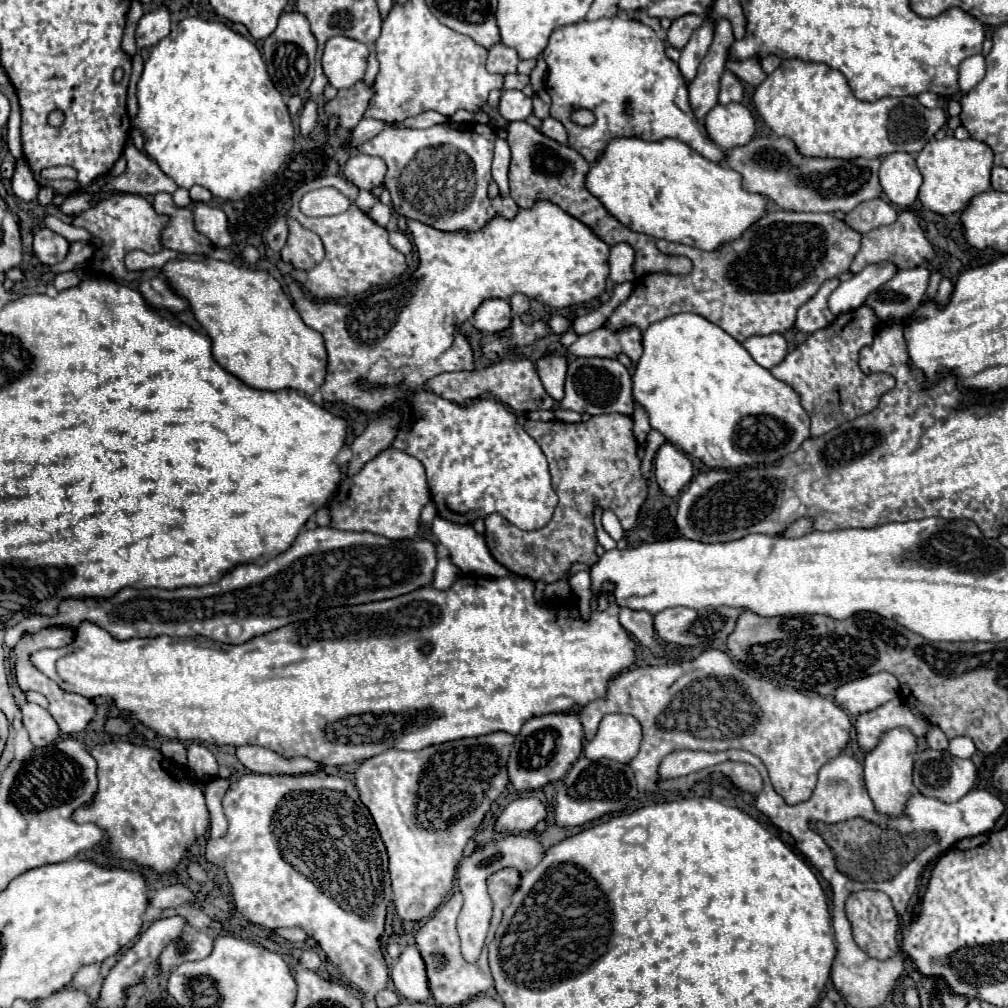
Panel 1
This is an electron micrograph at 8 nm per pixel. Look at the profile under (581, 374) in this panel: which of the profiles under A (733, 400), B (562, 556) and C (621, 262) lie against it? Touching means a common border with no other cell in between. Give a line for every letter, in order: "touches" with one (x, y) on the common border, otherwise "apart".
A: touches (631, 386)
B: touches (611, 413)
C: apart

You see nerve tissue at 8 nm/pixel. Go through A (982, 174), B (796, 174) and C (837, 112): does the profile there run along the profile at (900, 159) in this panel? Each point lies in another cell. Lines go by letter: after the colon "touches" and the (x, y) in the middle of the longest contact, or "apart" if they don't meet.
A: touches (921, 176)
B: touches (878, 177)
C: touches (898, 151)

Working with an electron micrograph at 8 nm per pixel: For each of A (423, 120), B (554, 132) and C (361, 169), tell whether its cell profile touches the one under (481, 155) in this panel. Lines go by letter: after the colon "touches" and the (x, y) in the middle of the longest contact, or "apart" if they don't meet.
A: touches (422, 128)
B: apart
C: touches (379, 158)

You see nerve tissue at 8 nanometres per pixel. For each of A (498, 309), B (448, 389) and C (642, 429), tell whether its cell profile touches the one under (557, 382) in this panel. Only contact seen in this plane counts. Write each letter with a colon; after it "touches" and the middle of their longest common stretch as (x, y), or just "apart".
A: apart
B: touches (543, 385)
C: apart

